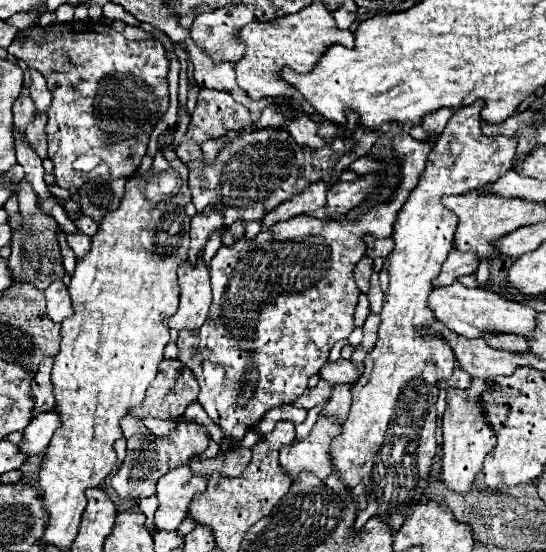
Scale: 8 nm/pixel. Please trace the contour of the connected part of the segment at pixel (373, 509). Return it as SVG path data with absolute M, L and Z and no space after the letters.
M483 101L459 109L447 123L439 141L435 141L423 181L409 193L393 225L393 251L385 257L379 273L385 295L377 343L365 357L365 369L357 383L351 385L351 411L341 425L341 435L331 443L333 473L347 483L347 489L363 483L367 489L367 507L357 509L353 531L357 533L367 519L383 517L397 531L413 507L425 499L429 471L435 459L435 403L439 383L453 375L455 357L445 341L419 337L417 325L429 325L435 315L429 309L431 281L439 275L443 261L453 249L457 217L443 207L441 195L461 195L499 179L515 157L515 141L507 137L485 137L479 133L479 109Z

